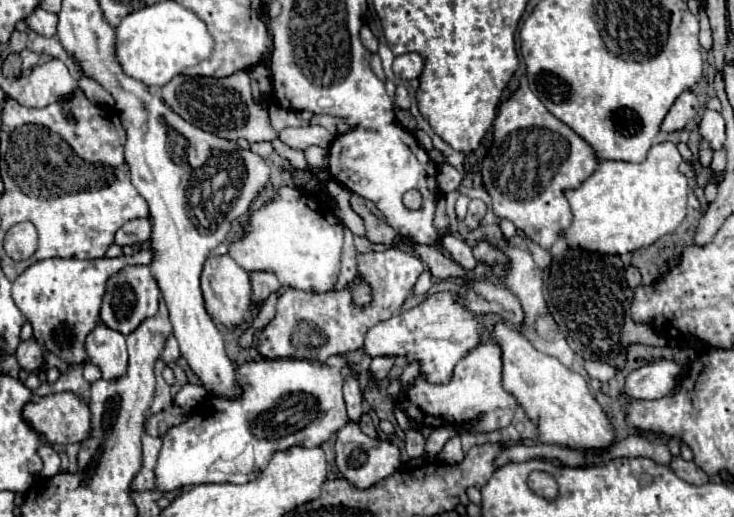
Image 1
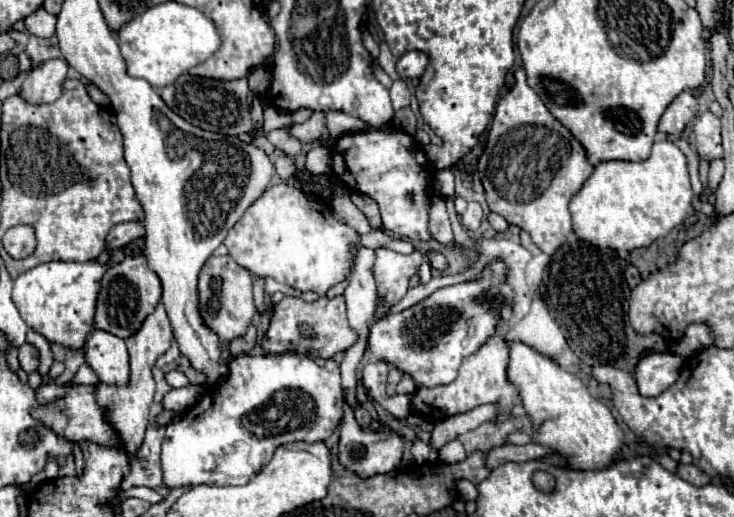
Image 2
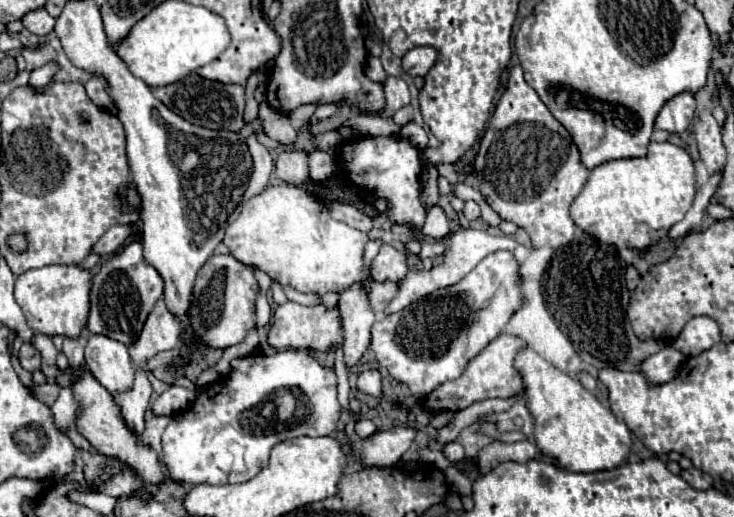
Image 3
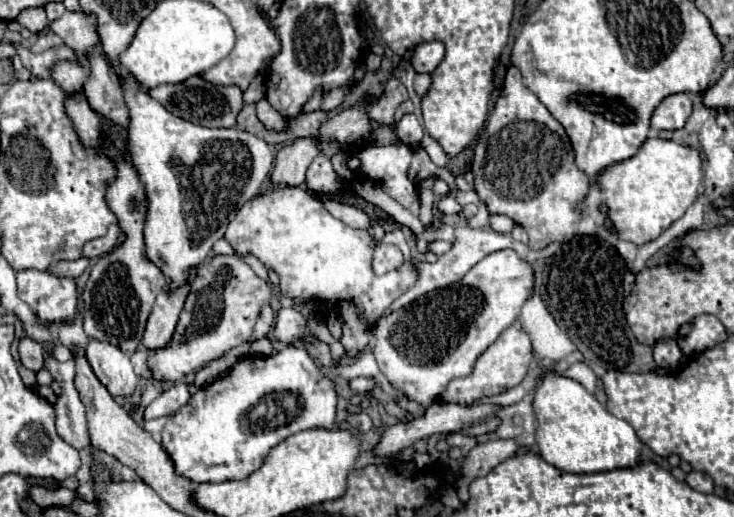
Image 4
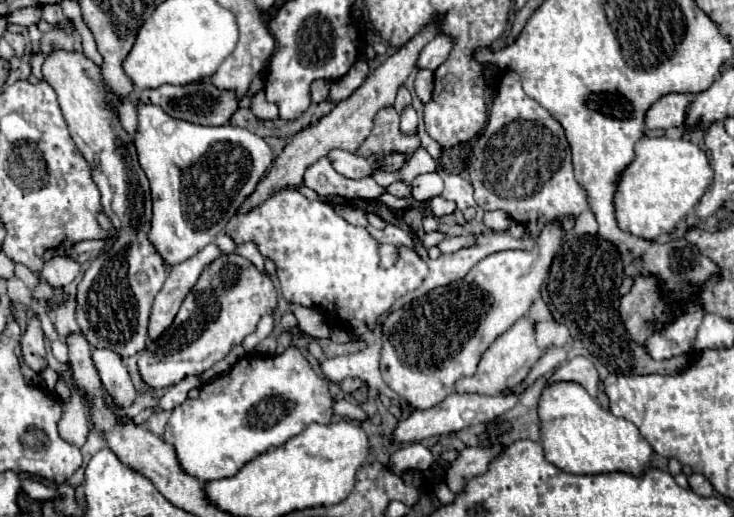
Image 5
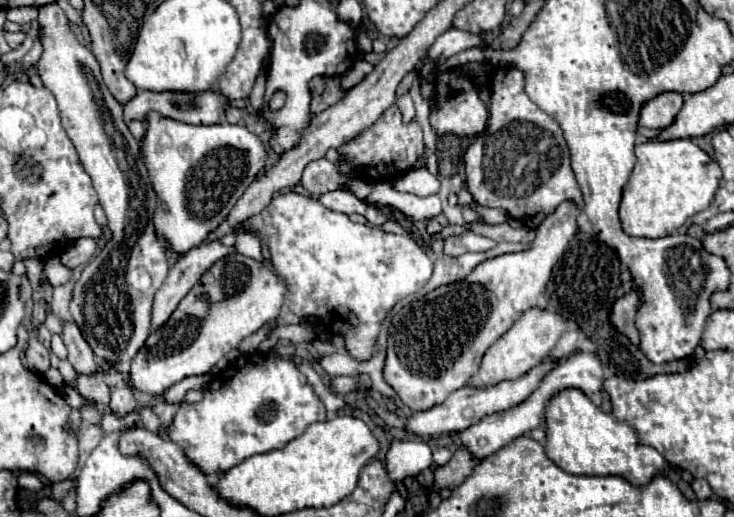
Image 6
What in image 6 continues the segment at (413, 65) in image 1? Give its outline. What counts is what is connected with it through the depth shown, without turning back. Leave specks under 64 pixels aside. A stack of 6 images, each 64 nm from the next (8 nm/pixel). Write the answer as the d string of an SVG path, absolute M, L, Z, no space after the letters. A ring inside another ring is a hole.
M450 28L448 32L444 32L428 50L428 58L432 62L444 62L450 56L468 50L468 48L476 48L476 46L484 46L484 36L482 34L474 34L468 30L458 30L458 28Z

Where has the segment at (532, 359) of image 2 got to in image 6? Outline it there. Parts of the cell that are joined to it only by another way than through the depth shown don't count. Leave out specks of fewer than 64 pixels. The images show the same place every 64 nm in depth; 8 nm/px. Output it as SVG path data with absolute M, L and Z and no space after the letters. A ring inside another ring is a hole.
M564 390L550 400L546 408L546 454L568 474L620 476L634 486L644 486L666 468L666 460L654 448L638 442L632 426L602 412L580 390Z

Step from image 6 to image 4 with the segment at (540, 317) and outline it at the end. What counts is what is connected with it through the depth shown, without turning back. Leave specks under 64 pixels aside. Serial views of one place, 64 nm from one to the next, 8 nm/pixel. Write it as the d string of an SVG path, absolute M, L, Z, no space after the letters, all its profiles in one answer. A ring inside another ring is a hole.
M514 322L508 330L504 330L498 340L478 358L474 372L466 378L456 378L450 382L450 386L446 388L446 392L442 394L440 400L446 402L460 402L460 404L472 404L484 396L494 396L494 394L502 394L510 388L514 388L516 384L522 382L522 378L526 376L528 368L532 366L532 362L536 360L536 352L530 344L528 334L520 328L518 322Z

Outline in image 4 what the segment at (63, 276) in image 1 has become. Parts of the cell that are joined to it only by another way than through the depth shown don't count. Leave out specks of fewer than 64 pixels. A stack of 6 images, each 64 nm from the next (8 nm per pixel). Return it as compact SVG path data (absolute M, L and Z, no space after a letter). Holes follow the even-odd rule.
M44 270L16 272L20 298L46 322L68 322L76 314L76 282L52 276Z

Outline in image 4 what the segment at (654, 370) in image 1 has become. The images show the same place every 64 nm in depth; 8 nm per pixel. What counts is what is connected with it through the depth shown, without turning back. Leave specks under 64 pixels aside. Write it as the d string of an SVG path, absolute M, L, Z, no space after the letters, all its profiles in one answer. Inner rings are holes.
M688 322L686 326L678 328L678 334L674 338L660 338L652 348L654 348L654 360L660 366L660 374L668 374L670 370L674 370L678 366L678 360L682 358L682 350L680 350L680 338L686 338L686 334L690 334L692 324Z

